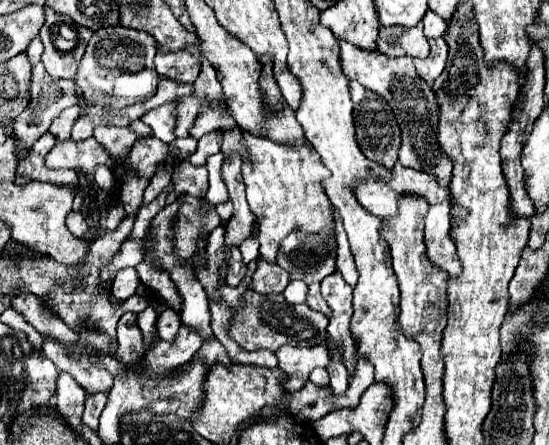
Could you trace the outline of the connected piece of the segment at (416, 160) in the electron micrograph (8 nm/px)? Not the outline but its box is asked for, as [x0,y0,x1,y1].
[341,41,453,187]

